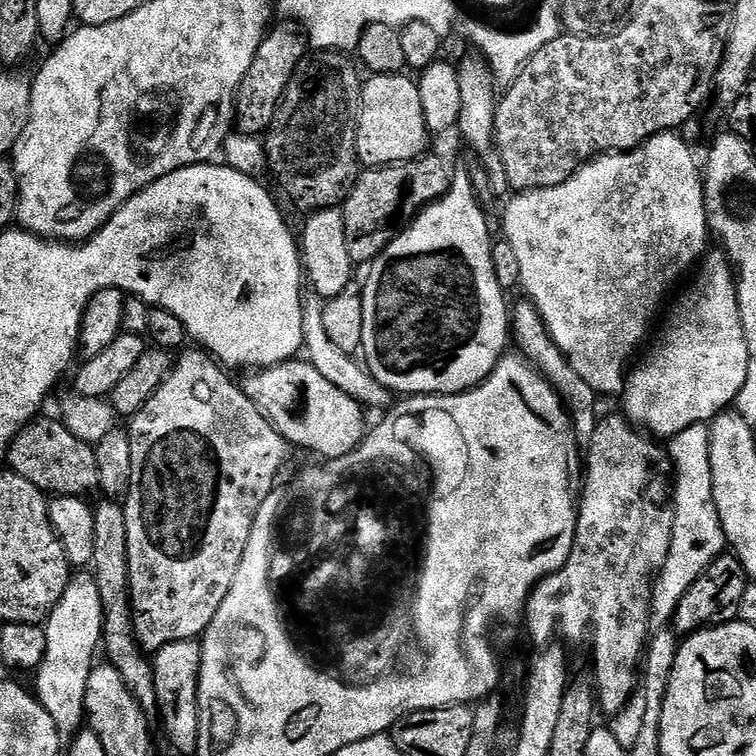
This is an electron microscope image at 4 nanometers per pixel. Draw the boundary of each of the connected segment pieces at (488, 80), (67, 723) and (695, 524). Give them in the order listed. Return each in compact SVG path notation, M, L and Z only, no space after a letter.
M483 55L468 56L458 64L458 86L462 90L462 110L460 111L460 122L458 133L480 155L480 160L484 163L484 172L488 175L488 188L496 196L507 197L510 189L506 178L506 166L502 166L500 151L496 148L496 131L494 122L496 121L496 106L498 103L498 81L492 74L487 60Z
M80 570L69 579L62 598L52 607L43 625L46 634L46 654L40 667L35 669L36 688L34 695L40 705L54 718L54 726L60 731L61 741L68 742L86 724L84 703L86 702L86 682L90 682L92 669L98 663L98 653L102 648L102 598L98 594L98 582L91 571Z
M708 424L686 426L682 434L671 437L666 444L668 456L672 459L674 483L672 485L672 537L670 538L670 554L666 554L666 562L660 567L652 581L652 622L651 627L659 630L676 615L678 602L698 582L698 578L714 562L714 558L724 556L726 545L722 522L718 518L718 506L714 506L714 482L710 478L710 462L708 461Z

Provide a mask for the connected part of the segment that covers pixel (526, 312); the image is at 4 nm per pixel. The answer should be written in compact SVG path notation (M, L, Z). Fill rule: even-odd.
M530 302L523 303L517 308L515 305L510 316L510 336L514 341L514 348L516 344L515 351L552 383L554 390L564 401L571 415L572 426L576 429L577 437L581 441L587 442L591 440L598 423L598 415L596 416L598 393L590 386L586 386L586 382L582 382L582 378L578 378L578 374L572 369L568 359L560 353L558 346L550 338L535 306Z

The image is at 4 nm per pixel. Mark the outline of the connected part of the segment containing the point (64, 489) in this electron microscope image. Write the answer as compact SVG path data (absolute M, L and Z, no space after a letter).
M44 419L33 420L12 440L6 457L7 467L26 478L26 482L34 482L45 494L87 497L88 492L95 493L100 486L95 447L74 438L59 419Z

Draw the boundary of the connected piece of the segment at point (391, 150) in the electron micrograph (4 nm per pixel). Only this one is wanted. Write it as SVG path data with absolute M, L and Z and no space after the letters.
M408 74L369 75L360 89L360 116L356 119L356 153L365 169L415 160L429 151L430 133L422 114L420 86Z

